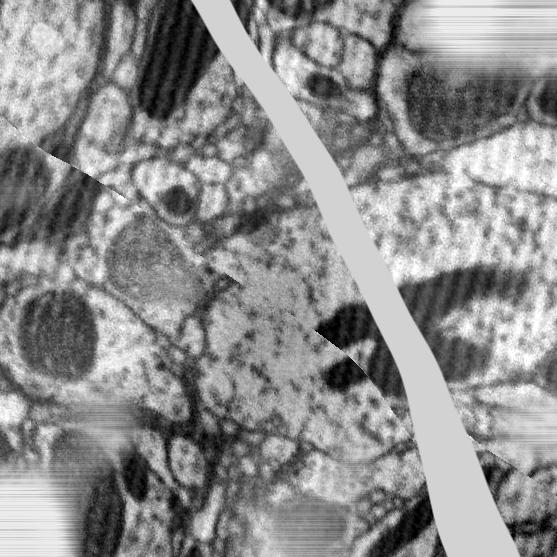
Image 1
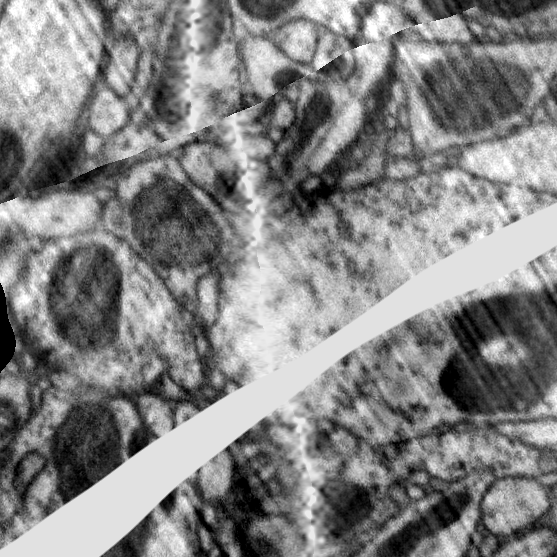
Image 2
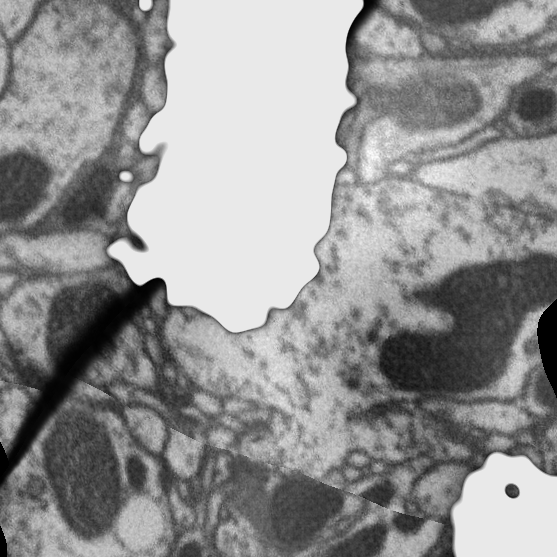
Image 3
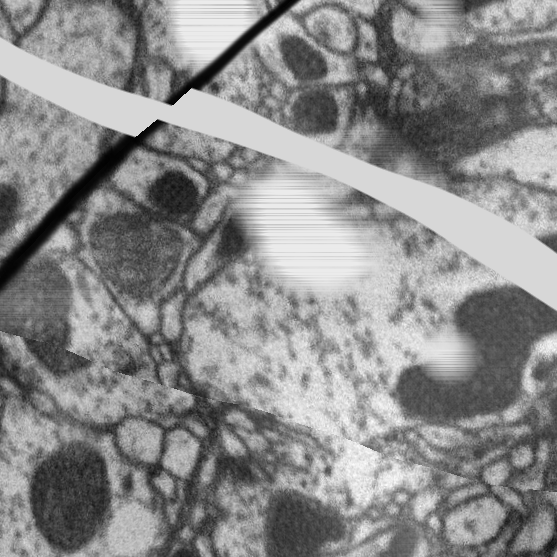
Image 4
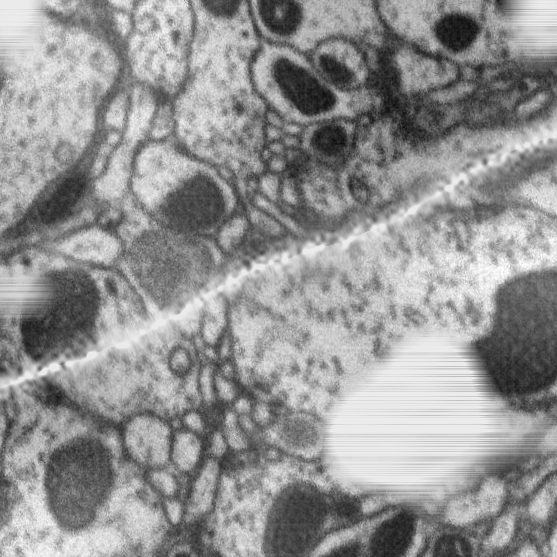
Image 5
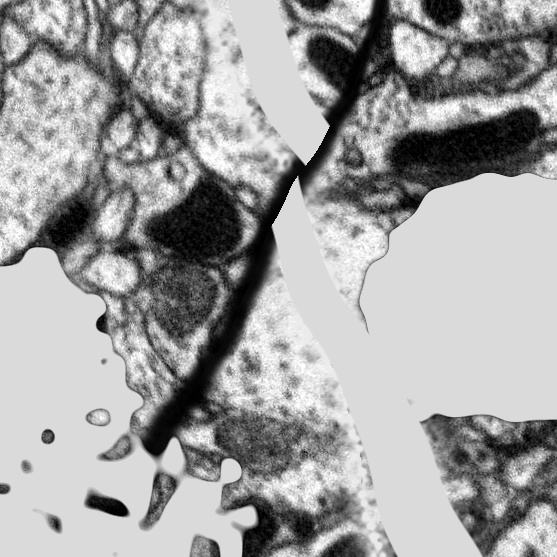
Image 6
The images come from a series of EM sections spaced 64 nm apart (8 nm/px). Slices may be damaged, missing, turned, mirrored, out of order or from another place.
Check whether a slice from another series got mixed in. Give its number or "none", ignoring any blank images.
none

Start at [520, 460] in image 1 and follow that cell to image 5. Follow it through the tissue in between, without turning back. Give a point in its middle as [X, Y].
[467, 510]

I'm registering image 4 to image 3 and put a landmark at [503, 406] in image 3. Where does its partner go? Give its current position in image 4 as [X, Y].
[504, 429]

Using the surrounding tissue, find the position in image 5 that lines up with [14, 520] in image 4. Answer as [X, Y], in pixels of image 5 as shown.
[28, 499]

